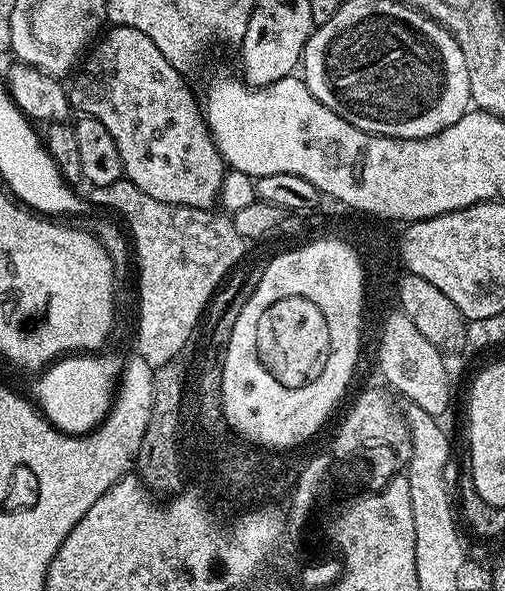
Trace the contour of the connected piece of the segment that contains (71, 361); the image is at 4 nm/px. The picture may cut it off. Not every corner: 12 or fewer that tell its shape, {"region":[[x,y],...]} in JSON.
{"region":[[66,355],[40,372],[36,404],[61,433],[109,413],[125,359]]}

